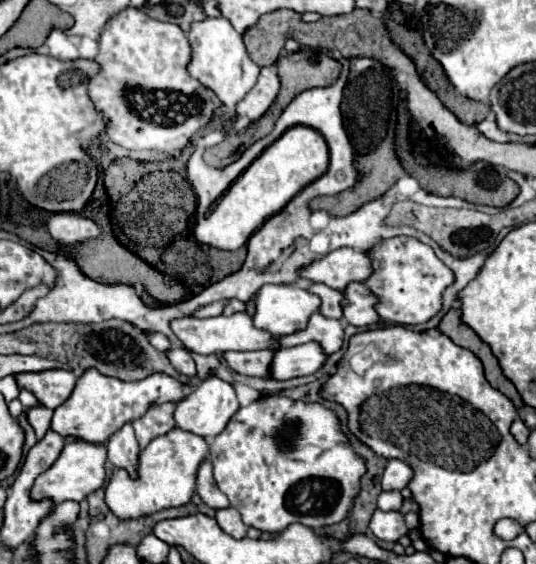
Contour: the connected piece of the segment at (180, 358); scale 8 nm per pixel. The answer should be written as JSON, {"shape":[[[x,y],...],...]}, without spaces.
{"shape":[[[172,348],[168,354],[166,354],[168,358],[170,358],[170,364],[174,366],[174,370],[178,372],[178,374],[184,374],[186,378],[196,378],[196,364],[194,364],[194,360],[190,358],[190,354],[186,352],[186,350],[182,350],[182,348]]]}

